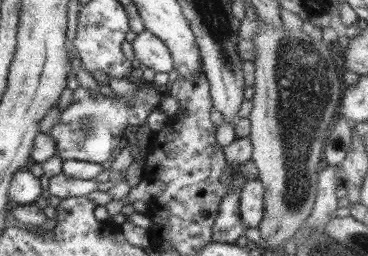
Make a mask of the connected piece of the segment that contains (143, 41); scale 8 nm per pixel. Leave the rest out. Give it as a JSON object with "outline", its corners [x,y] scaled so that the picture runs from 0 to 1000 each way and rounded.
{"outline":[[[391,117],[372,137],[356,172],[383,262],[416,270],[421,289],[459,289],[473,270],[470,230],[457,184],[413,125]]]}

